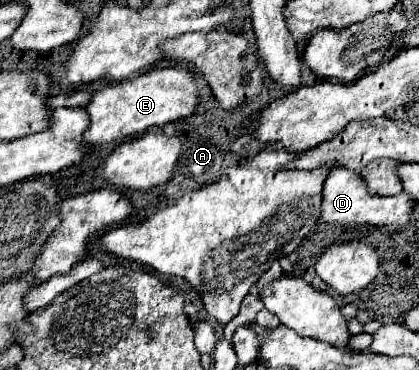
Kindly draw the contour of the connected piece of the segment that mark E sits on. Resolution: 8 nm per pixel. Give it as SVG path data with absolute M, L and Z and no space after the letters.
M180 66L152 68L132 80L100 88L84 108L90 116L84 144L106 144L118 138L142 134L150 126L162 126L180 118L188 118L196 108L196 80Z

